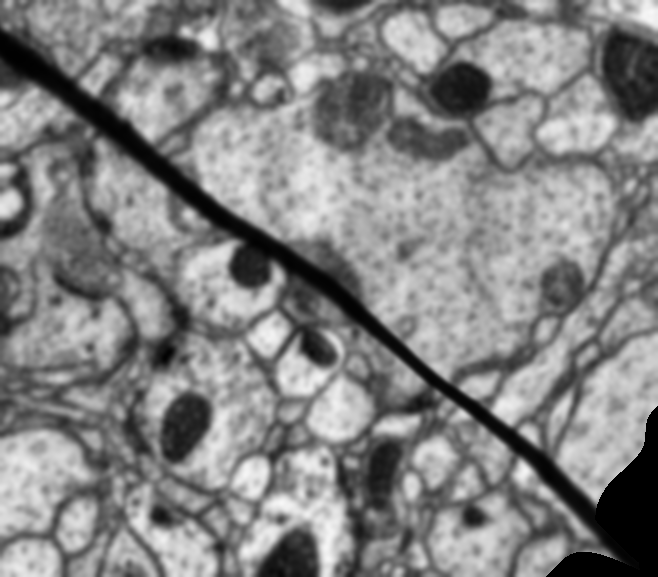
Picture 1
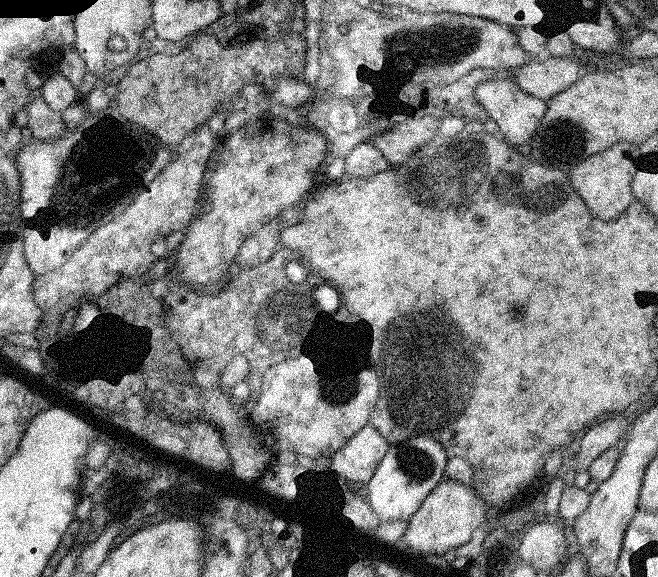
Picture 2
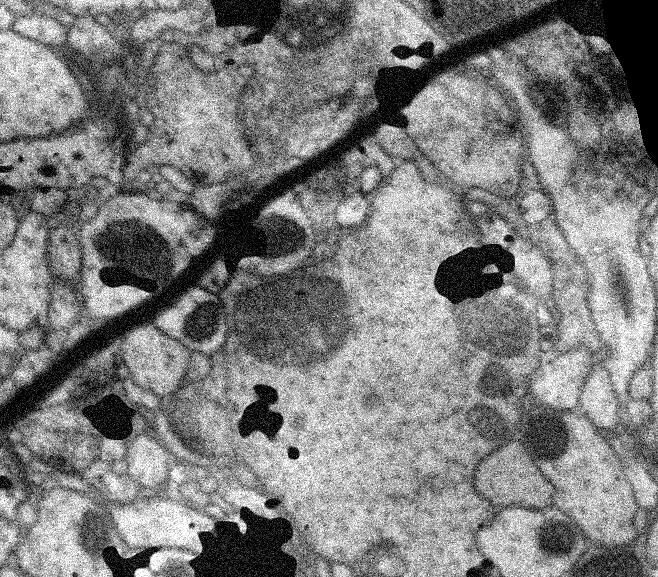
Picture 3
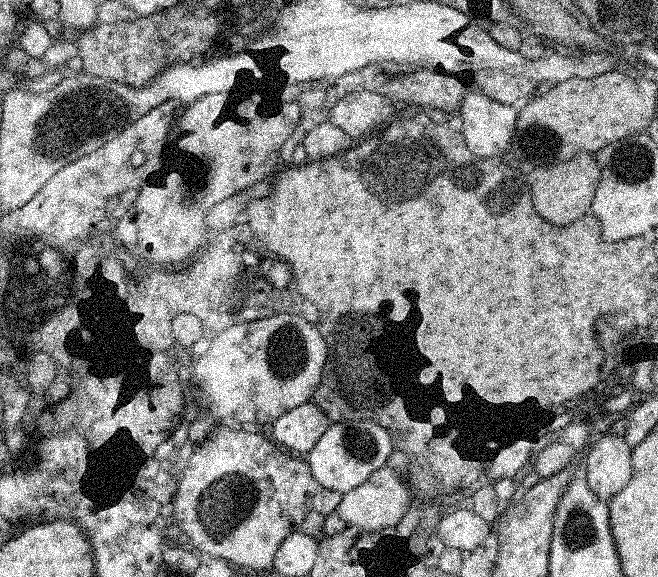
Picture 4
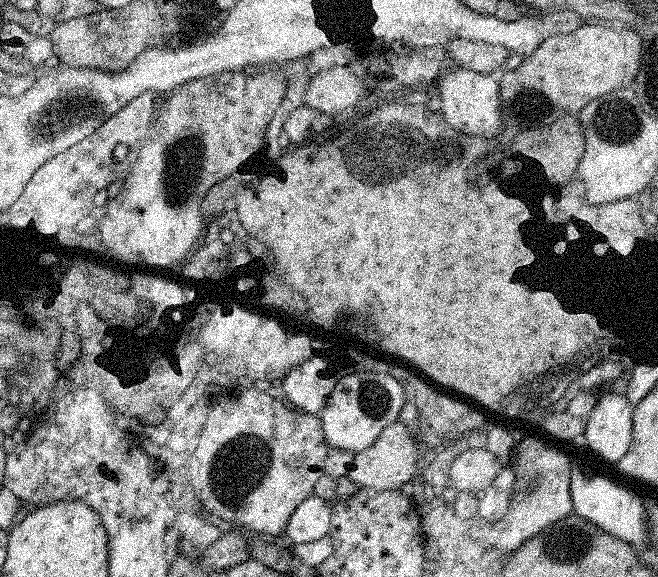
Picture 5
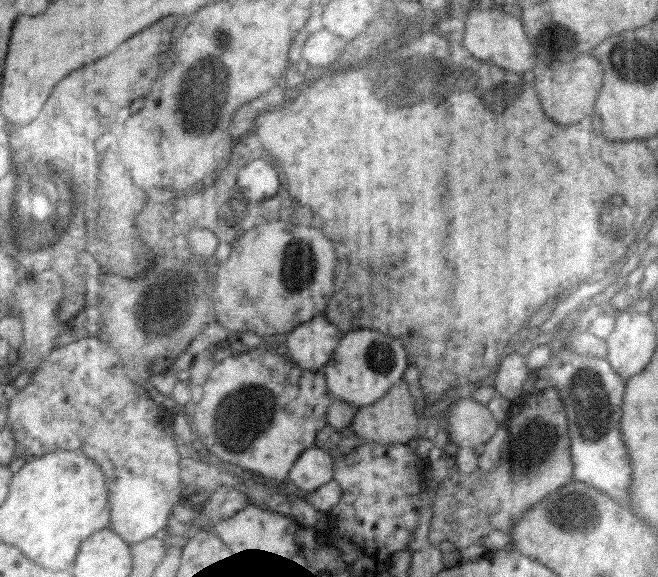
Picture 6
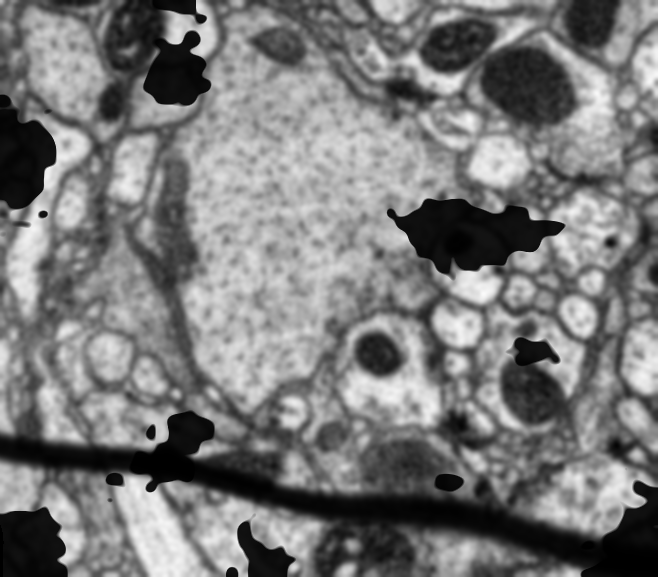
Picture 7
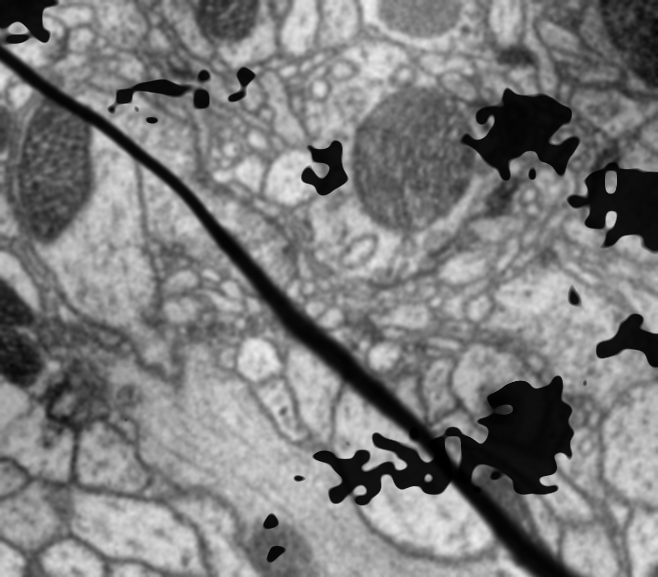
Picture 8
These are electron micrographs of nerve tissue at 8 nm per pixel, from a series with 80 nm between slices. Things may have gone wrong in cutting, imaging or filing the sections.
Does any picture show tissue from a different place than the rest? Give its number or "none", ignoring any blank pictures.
8

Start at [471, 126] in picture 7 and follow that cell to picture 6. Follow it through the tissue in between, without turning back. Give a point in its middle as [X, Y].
[514, 372]

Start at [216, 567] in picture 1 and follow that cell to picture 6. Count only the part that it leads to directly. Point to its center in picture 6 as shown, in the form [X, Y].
[263, 542]

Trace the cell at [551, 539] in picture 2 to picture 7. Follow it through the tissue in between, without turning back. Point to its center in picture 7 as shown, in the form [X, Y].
[498, 161]

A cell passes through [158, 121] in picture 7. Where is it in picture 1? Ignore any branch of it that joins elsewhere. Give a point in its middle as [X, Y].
[508, 128]

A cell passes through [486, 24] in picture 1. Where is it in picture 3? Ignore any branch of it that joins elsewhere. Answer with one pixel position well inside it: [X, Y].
[600, 406]

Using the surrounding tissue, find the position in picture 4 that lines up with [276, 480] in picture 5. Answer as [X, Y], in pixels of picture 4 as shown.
[260, 517]

